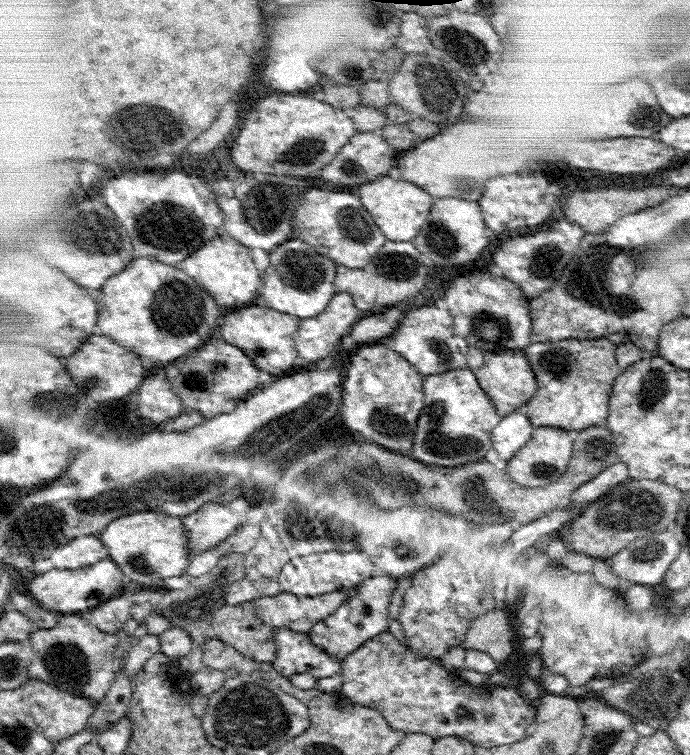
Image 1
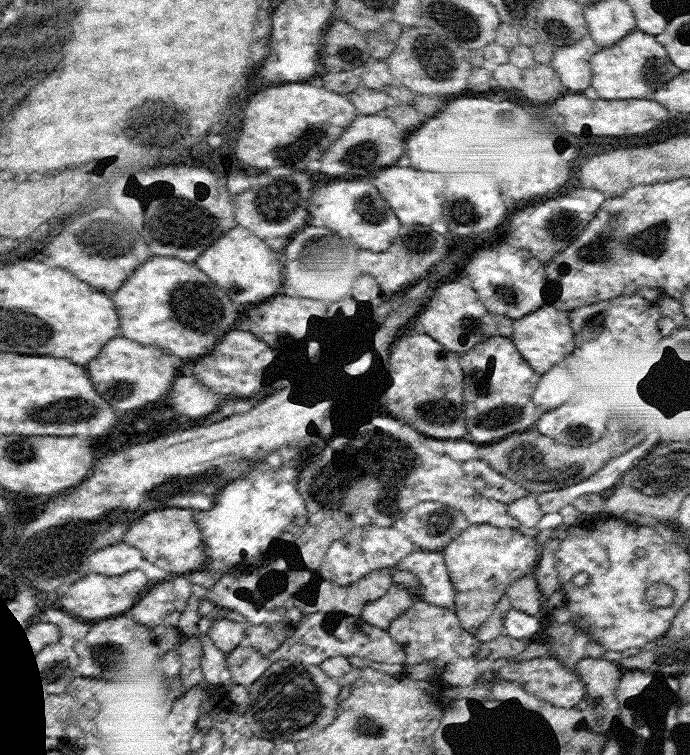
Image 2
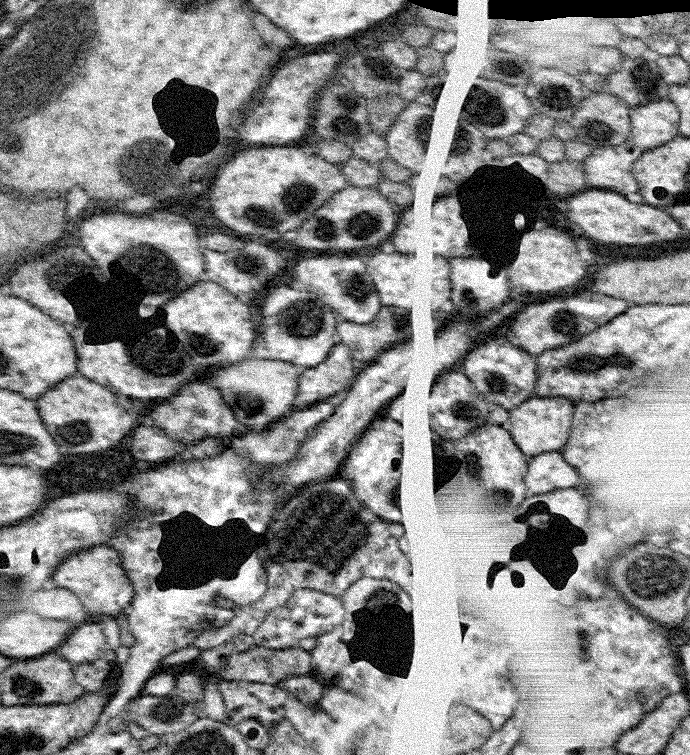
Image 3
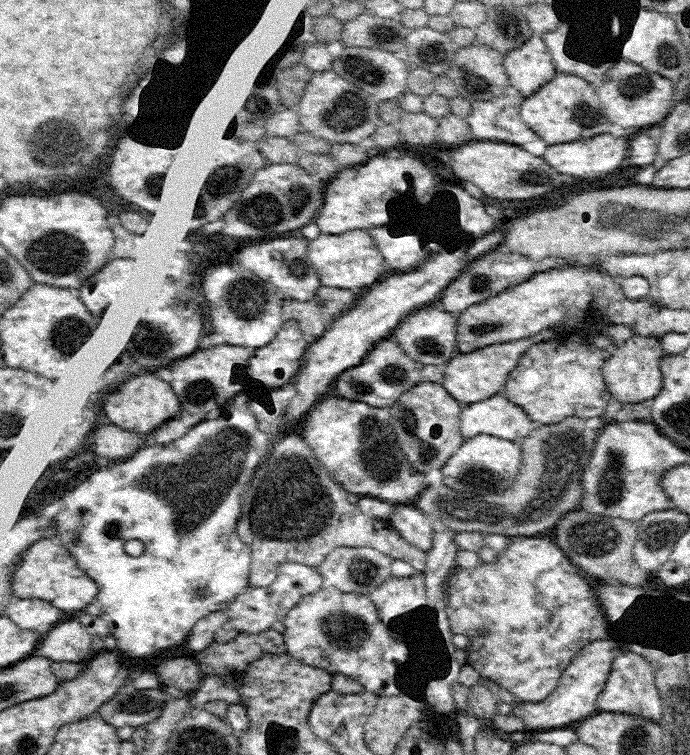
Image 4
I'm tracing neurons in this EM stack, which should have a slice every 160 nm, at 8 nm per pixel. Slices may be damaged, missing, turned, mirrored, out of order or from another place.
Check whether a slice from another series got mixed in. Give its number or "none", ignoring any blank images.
none

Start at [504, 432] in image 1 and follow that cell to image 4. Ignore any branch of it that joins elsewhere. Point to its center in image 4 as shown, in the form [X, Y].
[496, 417]

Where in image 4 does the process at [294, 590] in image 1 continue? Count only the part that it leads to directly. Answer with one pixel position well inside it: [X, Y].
[252, 612]

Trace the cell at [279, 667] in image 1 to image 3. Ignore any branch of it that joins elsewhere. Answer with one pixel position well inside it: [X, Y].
[244, 701]

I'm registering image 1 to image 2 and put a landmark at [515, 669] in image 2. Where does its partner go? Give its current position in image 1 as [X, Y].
[465, 696]

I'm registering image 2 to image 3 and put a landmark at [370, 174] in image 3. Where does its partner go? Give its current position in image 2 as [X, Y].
[364, 96]

